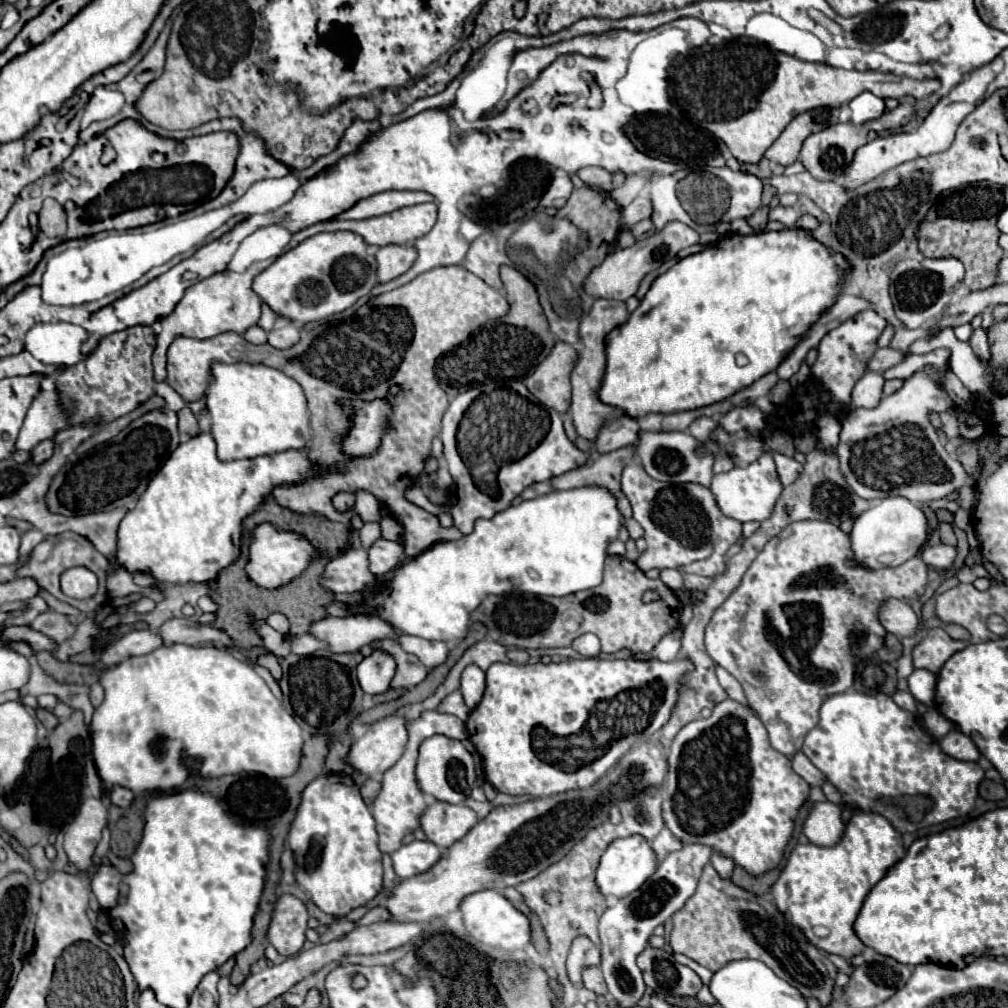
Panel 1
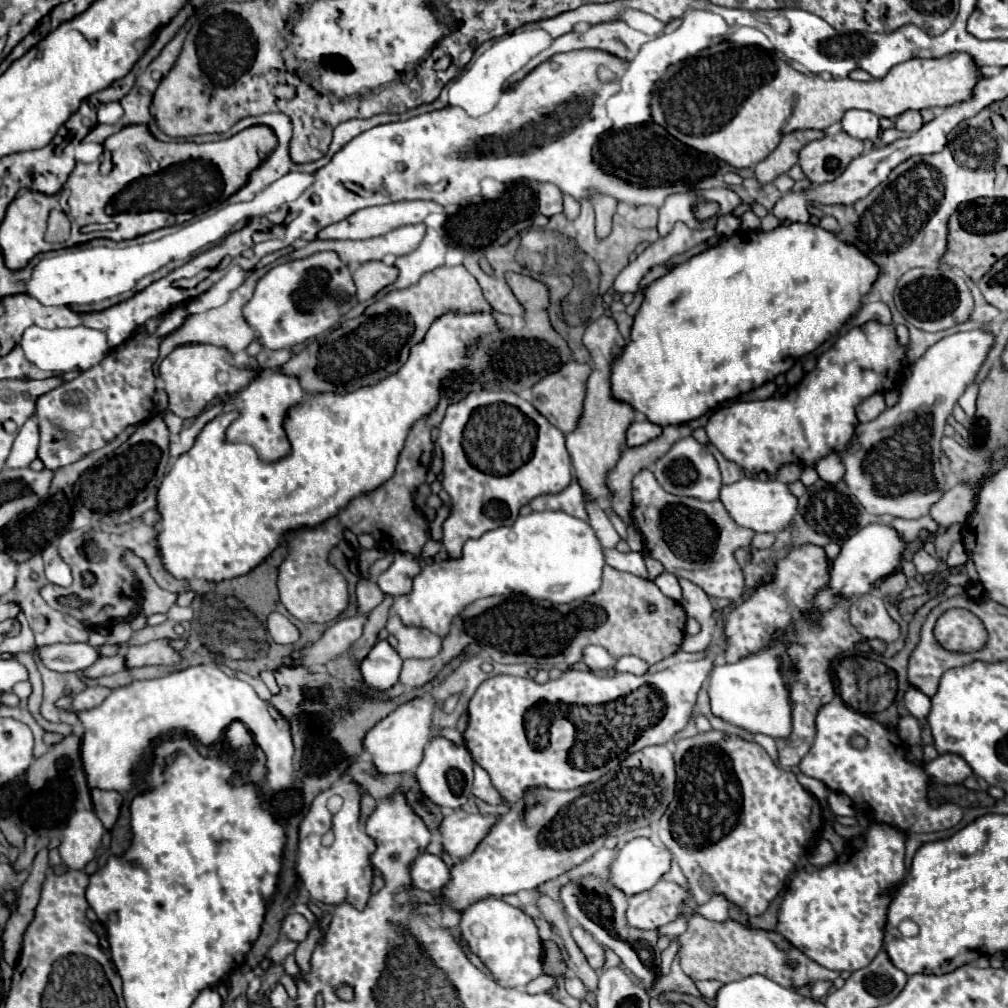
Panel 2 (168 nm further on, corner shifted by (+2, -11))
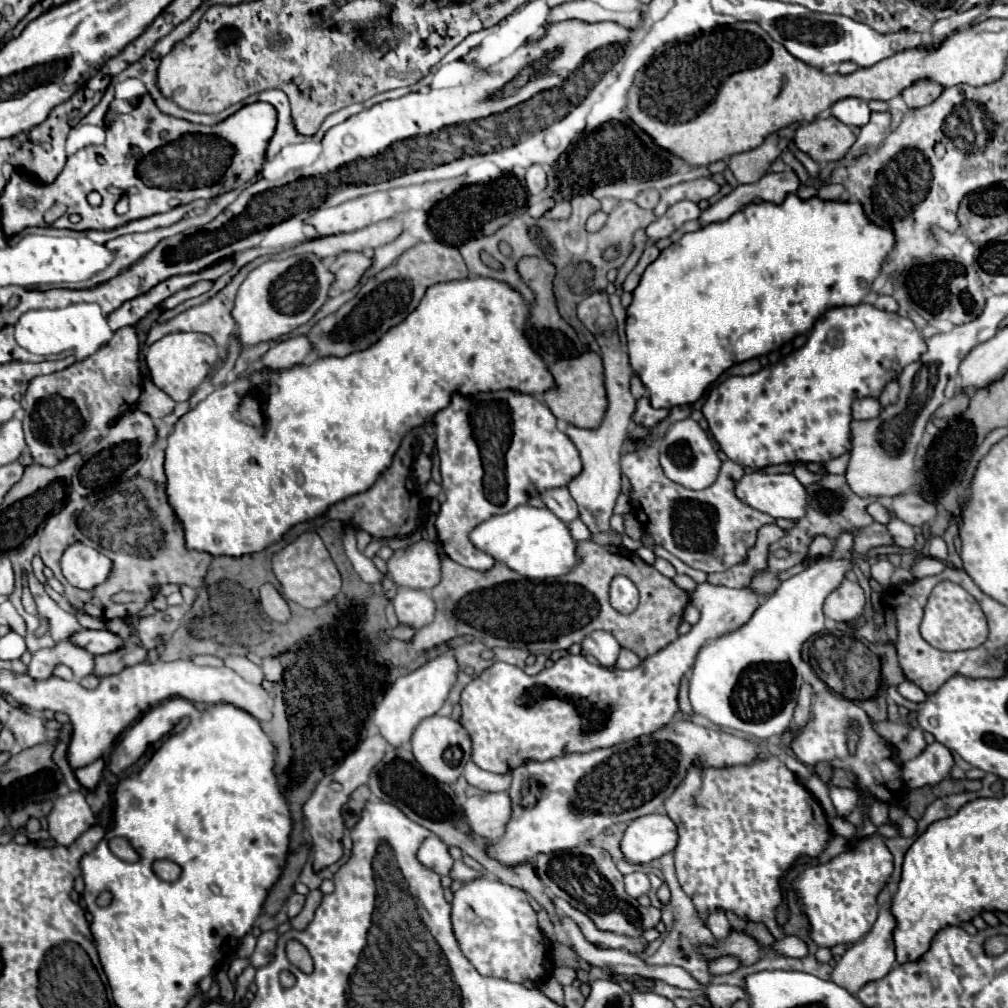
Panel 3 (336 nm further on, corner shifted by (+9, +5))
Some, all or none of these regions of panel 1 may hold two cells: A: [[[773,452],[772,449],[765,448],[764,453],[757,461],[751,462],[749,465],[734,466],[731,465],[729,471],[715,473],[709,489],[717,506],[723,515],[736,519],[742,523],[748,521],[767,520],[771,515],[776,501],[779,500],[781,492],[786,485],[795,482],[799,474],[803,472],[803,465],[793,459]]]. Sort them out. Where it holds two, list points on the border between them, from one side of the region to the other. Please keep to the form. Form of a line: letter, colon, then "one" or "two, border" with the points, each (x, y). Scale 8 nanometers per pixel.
A: two, border (773, 452), (772, 457), (776, 475), (778, 481), (783, 486)

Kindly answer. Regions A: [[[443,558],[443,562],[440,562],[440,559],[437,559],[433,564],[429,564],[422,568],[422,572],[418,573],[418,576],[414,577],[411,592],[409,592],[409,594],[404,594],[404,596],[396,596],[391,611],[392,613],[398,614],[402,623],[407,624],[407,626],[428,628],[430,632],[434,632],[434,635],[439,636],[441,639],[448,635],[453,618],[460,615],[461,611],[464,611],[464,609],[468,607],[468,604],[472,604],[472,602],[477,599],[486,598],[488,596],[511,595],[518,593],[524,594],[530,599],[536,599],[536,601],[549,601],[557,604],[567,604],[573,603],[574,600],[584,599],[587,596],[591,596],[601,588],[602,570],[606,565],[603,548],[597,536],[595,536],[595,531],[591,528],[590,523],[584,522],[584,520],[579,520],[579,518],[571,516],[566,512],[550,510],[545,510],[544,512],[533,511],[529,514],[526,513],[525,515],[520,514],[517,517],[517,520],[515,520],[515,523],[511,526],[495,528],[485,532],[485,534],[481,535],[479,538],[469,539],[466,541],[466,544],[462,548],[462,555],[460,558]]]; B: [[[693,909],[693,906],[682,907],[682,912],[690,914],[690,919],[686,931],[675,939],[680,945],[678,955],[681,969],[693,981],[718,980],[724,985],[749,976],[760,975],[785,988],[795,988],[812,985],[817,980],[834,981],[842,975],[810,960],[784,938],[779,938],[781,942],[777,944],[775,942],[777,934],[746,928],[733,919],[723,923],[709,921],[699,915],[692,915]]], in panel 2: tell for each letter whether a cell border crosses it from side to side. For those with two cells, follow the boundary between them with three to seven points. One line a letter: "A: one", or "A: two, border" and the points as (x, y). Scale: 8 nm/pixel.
A: one
B: one

